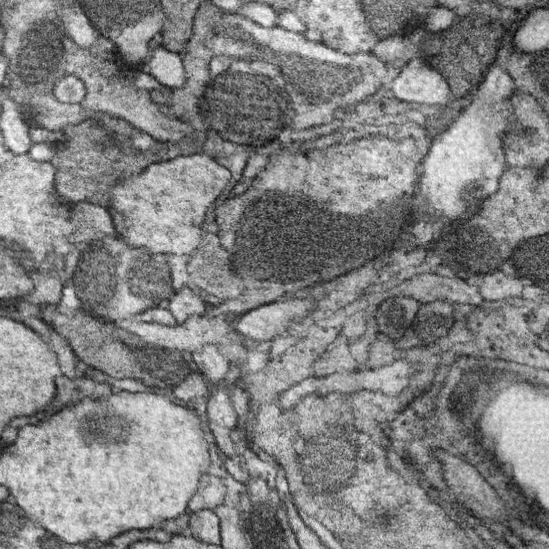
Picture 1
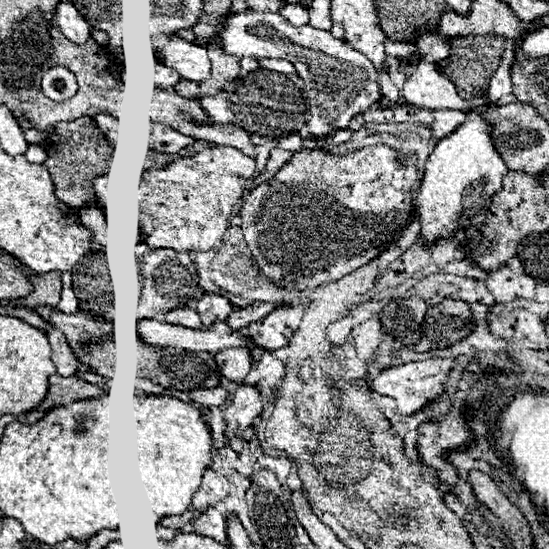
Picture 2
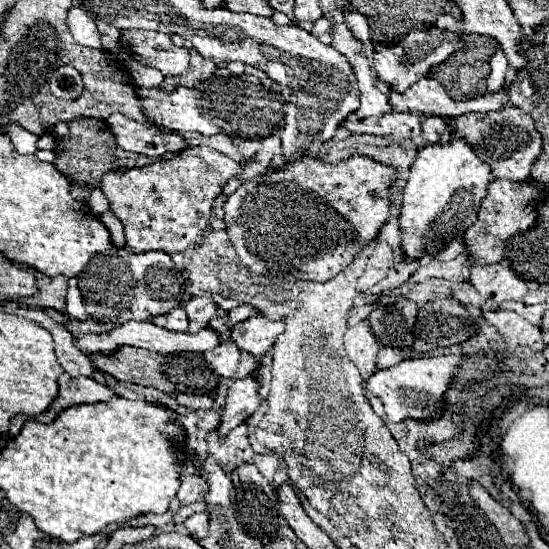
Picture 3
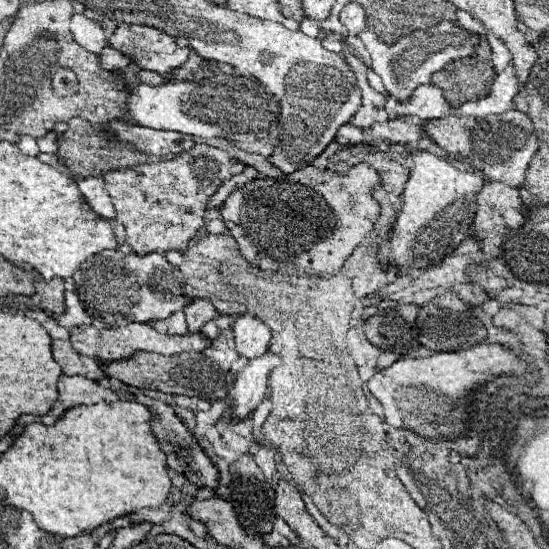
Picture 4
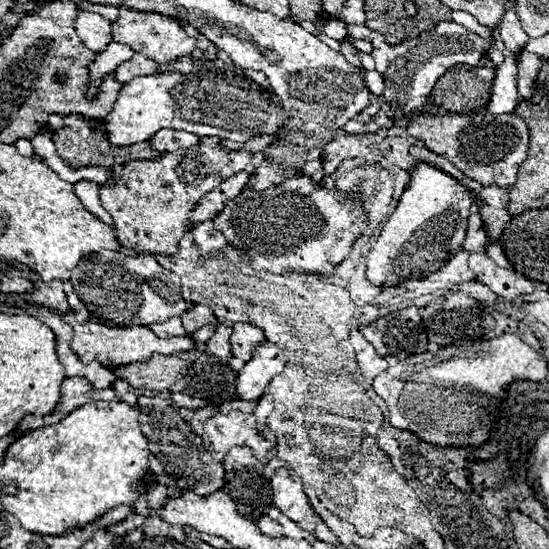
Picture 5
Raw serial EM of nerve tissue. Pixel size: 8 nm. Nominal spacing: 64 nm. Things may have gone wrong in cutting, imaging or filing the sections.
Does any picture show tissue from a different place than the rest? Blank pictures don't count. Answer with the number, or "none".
none

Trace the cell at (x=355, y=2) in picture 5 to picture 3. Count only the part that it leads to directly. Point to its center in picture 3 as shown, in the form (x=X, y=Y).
(x=357, y=23)

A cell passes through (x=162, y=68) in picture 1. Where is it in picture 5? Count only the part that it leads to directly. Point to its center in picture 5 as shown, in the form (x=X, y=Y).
(x=154, y=36)

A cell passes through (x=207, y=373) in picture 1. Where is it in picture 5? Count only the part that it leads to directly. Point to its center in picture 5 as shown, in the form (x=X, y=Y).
(x=219, y=347)

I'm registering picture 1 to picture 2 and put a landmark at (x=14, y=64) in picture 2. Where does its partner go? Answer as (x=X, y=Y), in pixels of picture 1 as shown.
(x=27, y=73)

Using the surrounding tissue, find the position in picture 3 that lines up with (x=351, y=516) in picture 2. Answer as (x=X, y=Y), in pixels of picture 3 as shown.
(x=342, y=516)

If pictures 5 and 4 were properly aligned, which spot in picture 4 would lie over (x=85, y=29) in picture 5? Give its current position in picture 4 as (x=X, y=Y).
(x=84, y=35)

